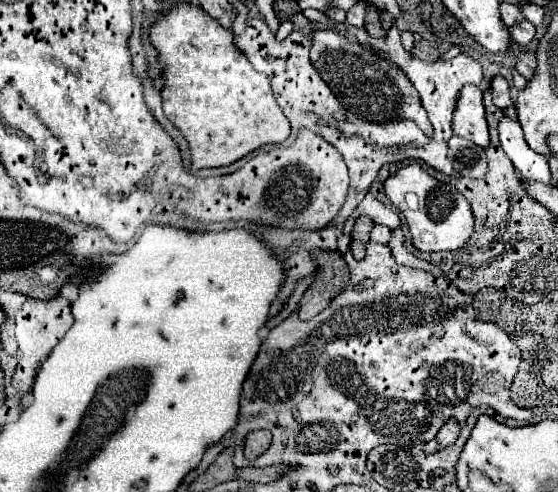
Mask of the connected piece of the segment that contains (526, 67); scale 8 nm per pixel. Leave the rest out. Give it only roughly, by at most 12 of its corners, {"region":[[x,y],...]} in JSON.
{"region":[[520,53],[514,65],[526,79],[536,71],[536,55]]}

